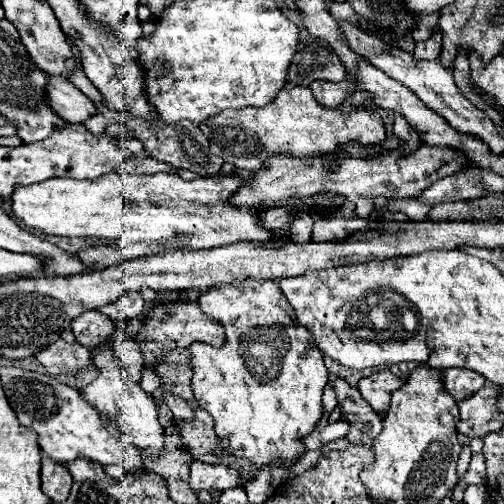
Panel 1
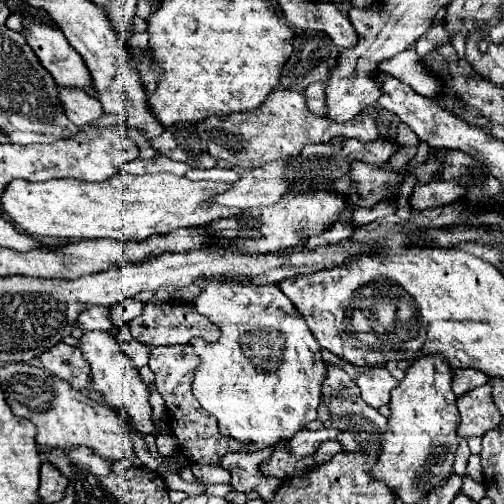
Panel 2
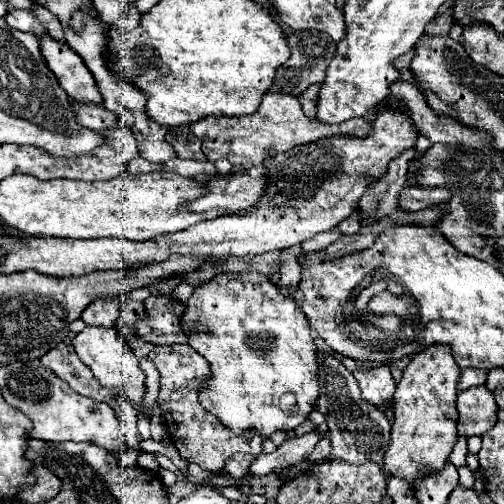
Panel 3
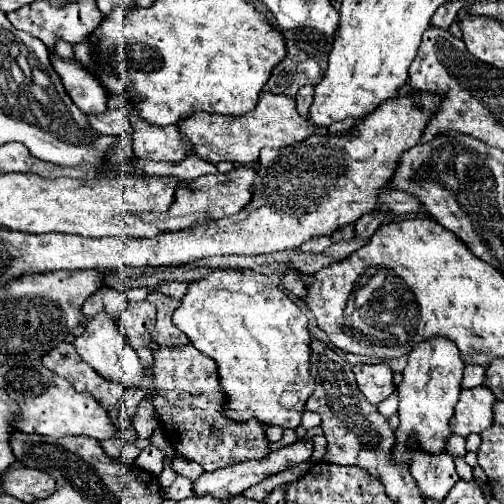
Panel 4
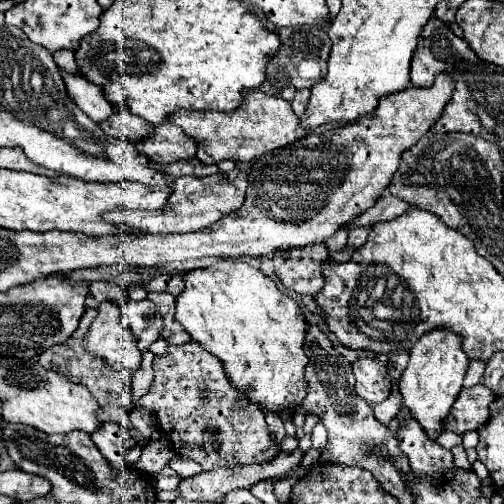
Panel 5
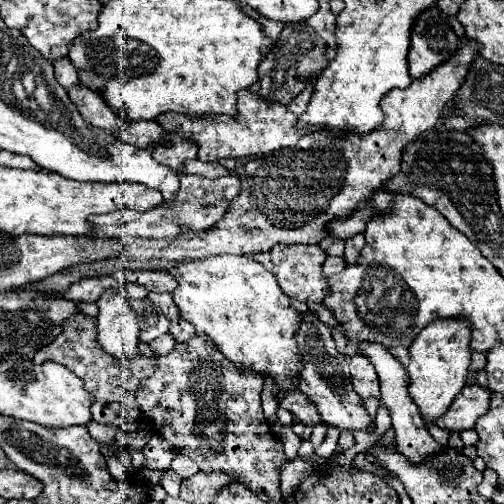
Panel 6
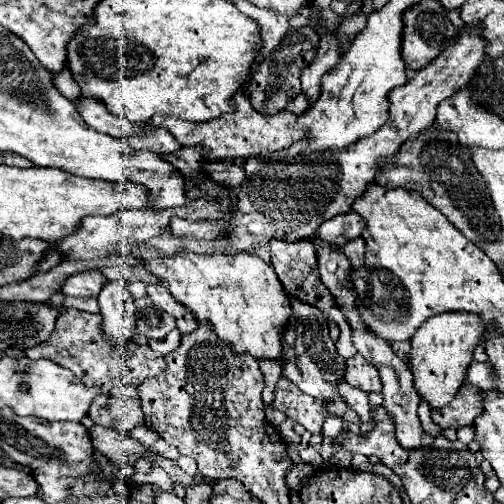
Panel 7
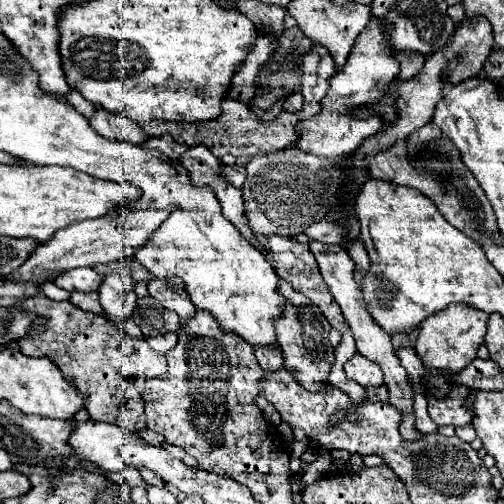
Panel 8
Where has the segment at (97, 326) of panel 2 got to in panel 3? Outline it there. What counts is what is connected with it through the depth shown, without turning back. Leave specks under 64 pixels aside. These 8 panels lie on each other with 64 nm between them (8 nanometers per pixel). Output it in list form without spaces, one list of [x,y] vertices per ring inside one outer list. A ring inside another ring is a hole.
[[[96,300],[96,304],[88,304],[88,308],[82,312],[82,320],[86,324],[98,324],[98,326],[114,326],[122,308],[120,300]]]

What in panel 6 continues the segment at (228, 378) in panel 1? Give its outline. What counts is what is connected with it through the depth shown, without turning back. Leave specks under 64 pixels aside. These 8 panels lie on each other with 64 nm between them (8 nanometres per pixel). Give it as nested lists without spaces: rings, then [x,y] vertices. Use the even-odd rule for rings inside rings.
[[[212,256],[212,258],[204,258],[204,260],[182,260],[180,264],[176,264],[174,268],[170,268],[170,270],[166,270],[166,272],[178,282],[178,288],[172,292],[174,302],[176,302],[176,306],[180,308],[180,314],[182,314],[188,322],[194,324],[196,332],[208,334],[208,338],[220,348],[220,352],[222,352],[228,360],[232,360],[232,362],[236,362],[236,364],[244,364],[242,368],[252,368],[252,370],[256,370],[256,372],[260,372],[260,374],[272,374],[272,376],[276,376],[278,386],[274,388],[274,396],[278,396],[278,394],[282,392],[282,388],[284,388],[284,390],[296,390],[296,378],[294,378],[294,376],[300,372],[302,364],[300,364],[300,352],[298,352],[298,346],[296,346],[296,340],[294,340],[294,332],[296,332],[298,326],[300,326],[300,312],[298,312],[296,306],[292,306],[292,300],[282,292],[276,276],[274,276],[272,272],[268,272],[260,262],[256,262],[254,258],[248,258],[248,256]]]

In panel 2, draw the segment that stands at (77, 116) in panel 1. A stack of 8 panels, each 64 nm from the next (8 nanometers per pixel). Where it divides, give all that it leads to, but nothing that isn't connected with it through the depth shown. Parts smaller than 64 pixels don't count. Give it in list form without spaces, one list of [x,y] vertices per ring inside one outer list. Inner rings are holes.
[[[58,86],[58,92],[68,118],[76,126],[92,126],[98,118],[104,116],[100,102],[88,96],[86,92],[74,90],[74,88],[62,88],[62,86]]]

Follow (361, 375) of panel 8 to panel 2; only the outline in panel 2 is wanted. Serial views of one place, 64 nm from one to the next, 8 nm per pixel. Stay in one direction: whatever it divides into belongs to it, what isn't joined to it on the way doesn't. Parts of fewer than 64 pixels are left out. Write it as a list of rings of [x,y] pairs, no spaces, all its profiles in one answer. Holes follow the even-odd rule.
[[[380,366],[362,372],[356,378],[356,384],[360,386],[362,400],[372,408],[380,408],[390,402],[390,392],[398,386],[398,380],[392,378],[384,366]]]

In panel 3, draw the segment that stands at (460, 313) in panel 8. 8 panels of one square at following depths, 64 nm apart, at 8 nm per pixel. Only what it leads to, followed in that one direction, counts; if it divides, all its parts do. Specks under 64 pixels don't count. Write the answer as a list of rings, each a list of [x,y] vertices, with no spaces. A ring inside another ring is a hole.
[[[440,344],[416,352],[404,370],[394,394],[394,424],[392,440],[384,456],[384,472],[412,482],[418,474],[434,472],[444,466],[456,434],[456,396],[460,382],[460,366],[452,360],[452,352]]]

